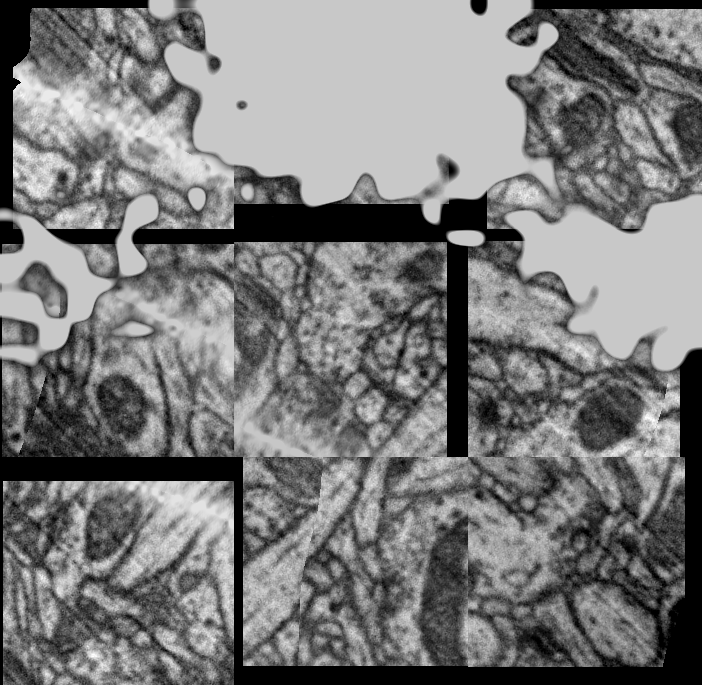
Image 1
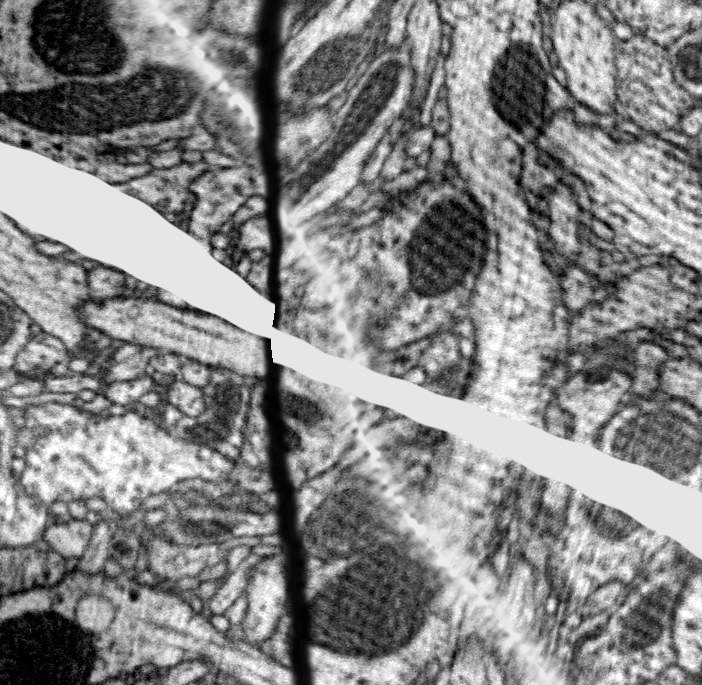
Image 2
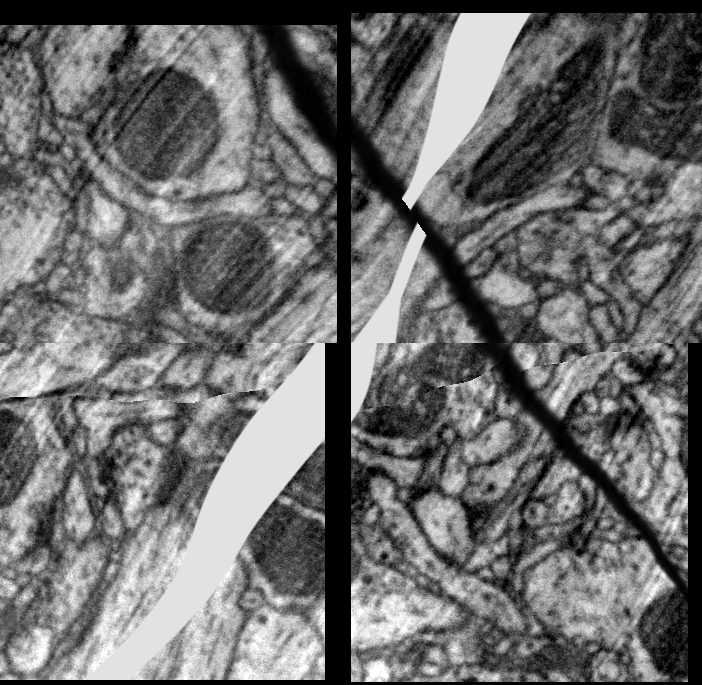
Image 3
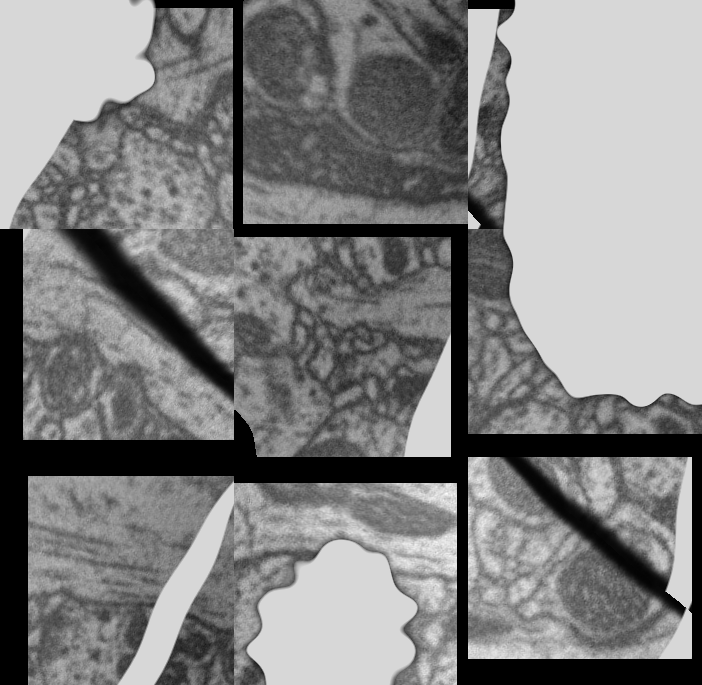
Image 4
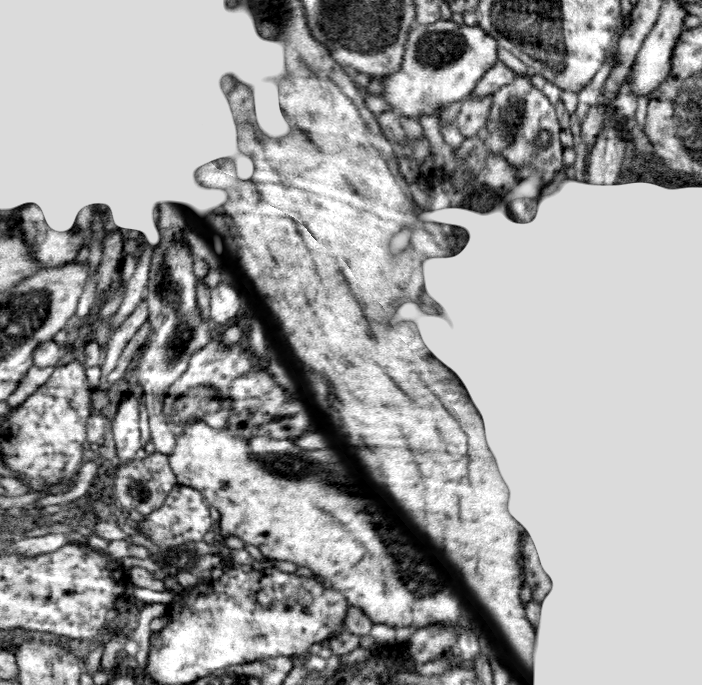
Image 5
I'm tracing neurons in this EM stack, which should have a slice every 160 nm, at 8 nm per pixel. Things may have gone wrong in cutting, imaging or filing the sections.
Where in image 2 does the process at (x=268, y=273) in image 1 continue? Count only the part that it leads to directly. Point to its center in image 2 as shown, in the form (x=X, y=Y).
(x=72, y=541)

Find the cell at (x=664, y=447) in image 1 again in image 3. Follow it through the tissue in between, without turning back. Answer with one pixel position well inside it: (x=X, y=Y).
(x=79, y=53)

